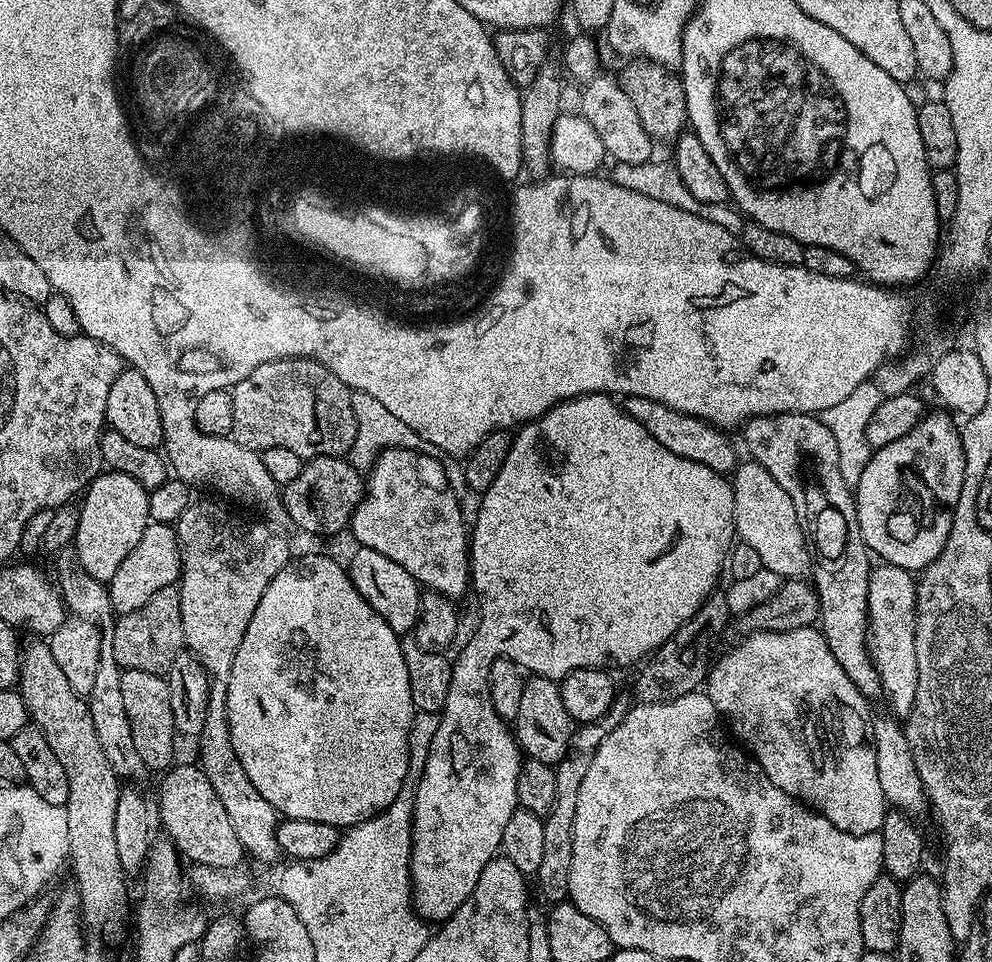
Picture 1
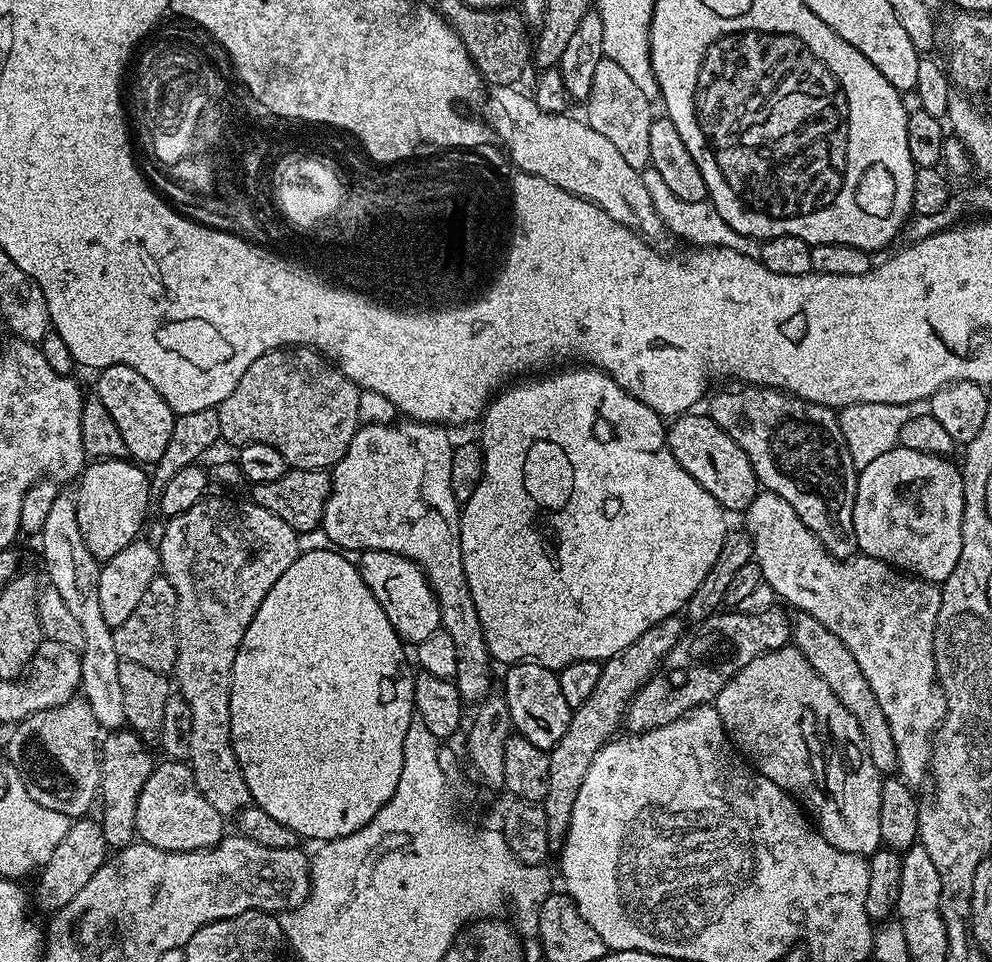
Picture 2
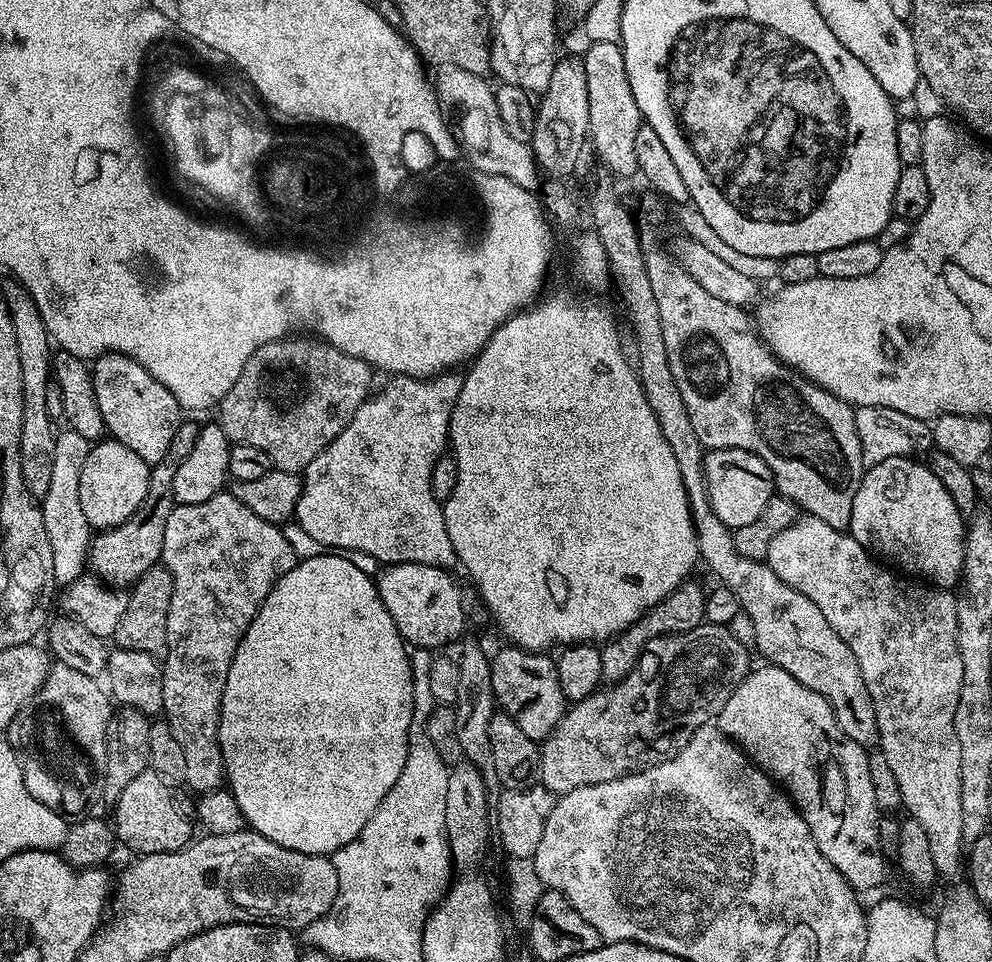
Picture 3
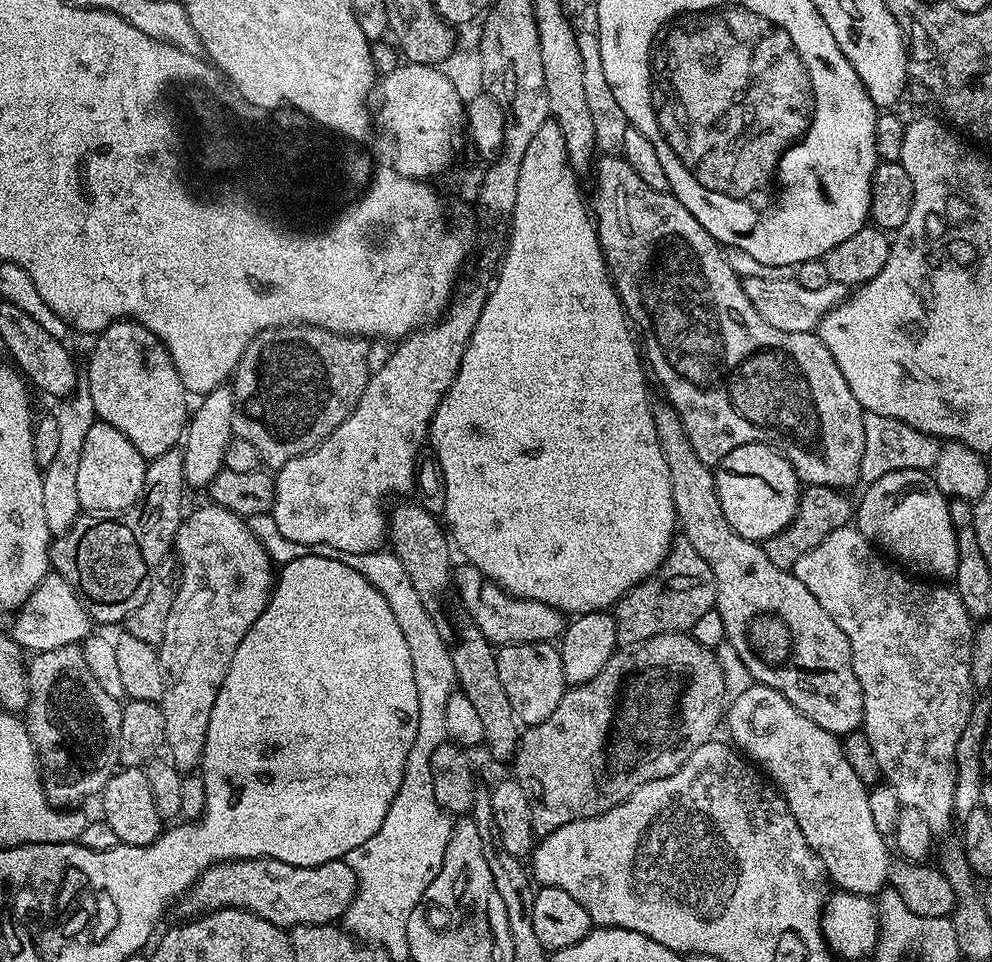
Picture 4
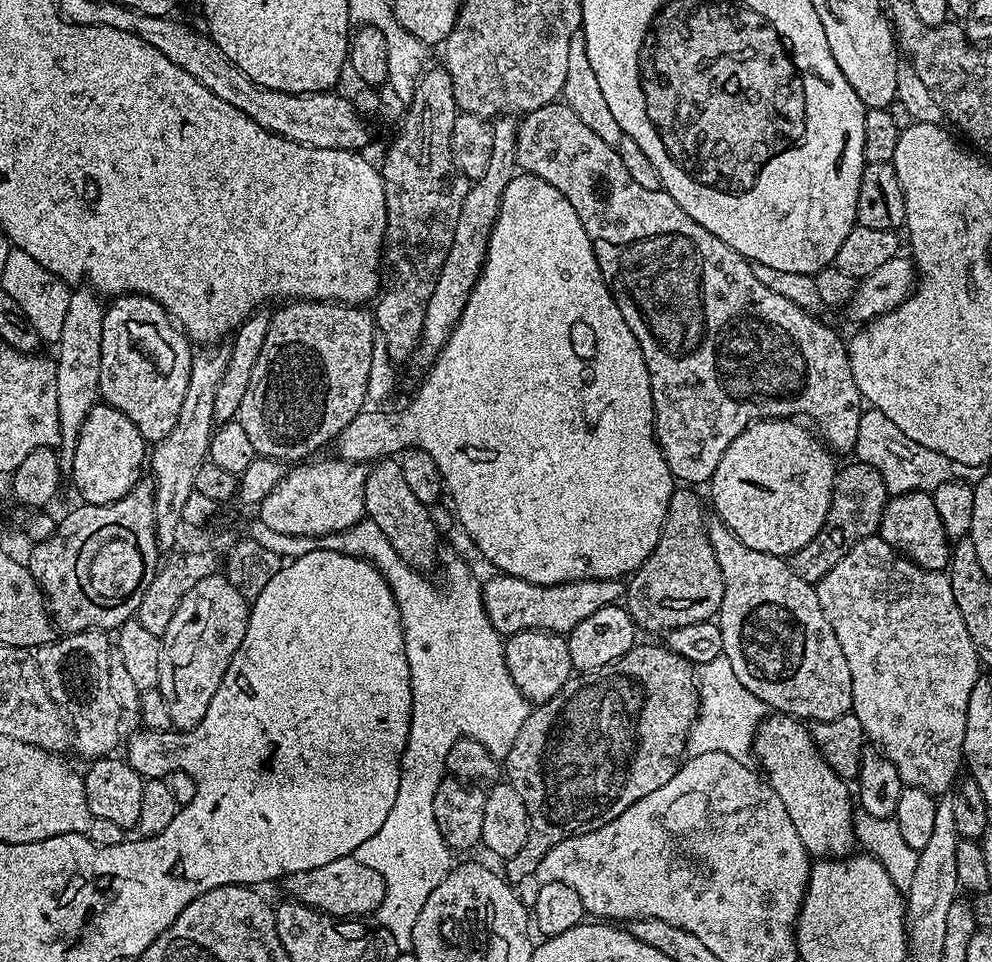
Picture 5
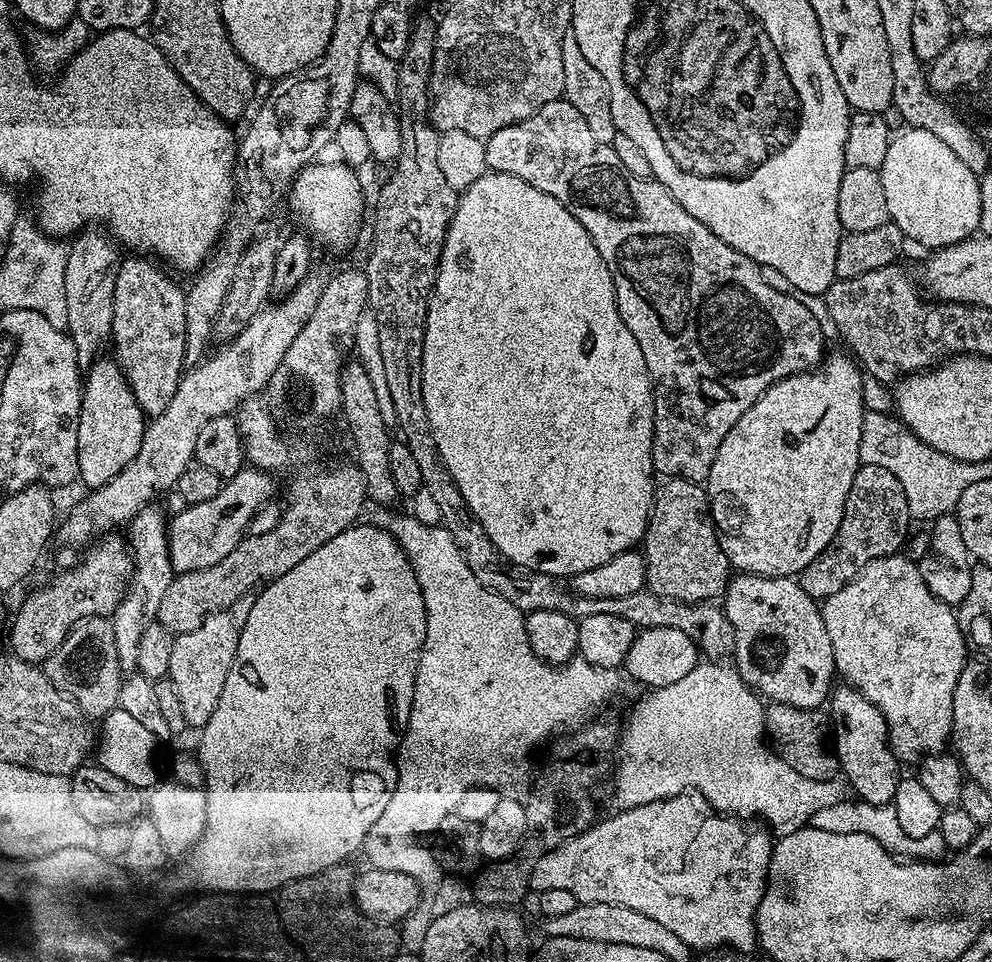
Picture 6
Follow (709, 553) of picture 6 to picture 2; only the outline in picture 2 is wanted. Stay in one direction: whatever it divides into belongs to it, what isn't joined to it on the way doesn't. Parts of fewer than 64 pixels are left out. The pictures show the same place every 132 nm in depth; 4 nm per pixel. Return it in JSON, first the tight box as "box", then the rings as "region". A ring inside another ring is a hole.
{"box":[542,615,685,850],"region":[[[674,615],[650,626],[650,630],[646,630],[642,638],[634,638],[634,642],[626,646],[626,650],[618,650],[618,654],[603,661],[600,665],[598,683],[590,693],[590,698],[586,698],[582,706],[573,708],[570,726],[566,726],[566,734],[562,734],[560,741],[548,752],[550,778],[546,778],[546,794],[542,807],[546,814],[549,849],[556,850],[563,845],[564,835],[568,832],[570,810],[574,808],[574,798],[578,798],[578,789],[586,779],[586,770],[590,770],[590,762],[594,762],[594,754],[598,754],[598,750],[602,750],[604,745],[617,735],[616,726],[619,722],[621,725],[625,719],[628,704],[634,698],[634,694],[642,685],[647,684],[660,661],[685,635],[685,621],[680,619],[679,615]]]}

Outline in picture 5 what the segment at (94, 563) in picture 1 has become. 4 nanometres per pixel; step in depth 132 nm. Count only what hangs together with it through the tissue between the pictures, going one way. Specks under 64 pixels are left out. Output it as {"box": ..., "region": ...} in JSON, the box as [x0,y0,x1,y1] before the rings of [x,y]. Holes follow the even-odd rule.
{"box":[70,402,146,504],"region":[[[99,402],[82,424],[77,449],[74,450],[70,477],[79,498],[85,504],[113,504],[118,502],[141,479],[140,467],[146,464],[146,441],[138,434],[138,426],[114,410],[114,406]]]}

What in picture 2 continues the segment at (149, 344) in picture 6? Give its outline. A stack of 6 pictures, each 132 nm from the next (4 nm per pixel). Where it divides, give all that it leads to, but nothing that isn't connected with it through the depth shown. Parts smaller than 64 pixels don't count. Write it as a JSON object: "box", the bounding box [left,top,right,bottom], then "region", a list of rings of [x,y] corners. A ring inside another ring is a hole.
{"box":[94,364,176,466],"region":[[[115,364],[101,368],[97,376],[100,377],[96,380],[94,394],[102,402],[102,406],[106,406],[110,418],[114,418],[114,426],[118,426],[122,442],[126,442],[128,456],[144,466],[156,465],[166,446],[170,446],[176,413],[162,398],[162,394],[158,394],[158,390],[154,390],[154,386],[150,386],[150,382],[146,382],[146,378],[142,378],[142,374],[138,374],[138,370],[130,366]]]}

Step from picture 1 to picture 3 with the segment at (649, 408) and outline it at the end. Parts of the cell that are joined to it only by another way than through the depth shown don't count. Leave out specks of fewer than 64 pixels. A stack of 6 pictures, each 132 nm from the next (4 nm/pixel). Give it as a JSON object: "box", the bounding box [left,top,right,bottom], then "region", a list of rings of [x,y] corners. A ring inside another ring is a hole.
{"box":[704,448,776,530],"region":[[[714,448],[705,451],[704,477],[710,506],[729,530],[754,522],[754,518],[758,518],[762,510],[766,510],[766,502],[770,502],[776,492],[770,466],[766,466],[762,458],[737,448]]]}

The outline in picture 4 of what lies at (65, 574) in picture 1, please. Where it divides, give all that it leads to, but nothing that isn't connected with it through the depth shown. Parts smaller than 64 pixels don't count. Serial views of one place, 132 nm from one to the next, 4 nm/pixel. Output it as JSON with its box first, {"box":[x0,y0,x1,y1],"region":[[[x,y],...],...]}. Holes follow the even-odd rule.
{"box":[42,385,96,536],"region":[[[77,385],[75,391],[65,397],[55,411],[58,418],[58,435],[56,457],[50,462],[50,466],[43,469],[42,502],[45,507],[47,528],[54,536],[64,535],[68,532],[73,522],[81,515],[82,509],[78,502],[78,469],[79,459],[82,458],[83,443],[86,442],[87,431],[95,424],[96,411],[94,400],[89,394],[87,385]]]}

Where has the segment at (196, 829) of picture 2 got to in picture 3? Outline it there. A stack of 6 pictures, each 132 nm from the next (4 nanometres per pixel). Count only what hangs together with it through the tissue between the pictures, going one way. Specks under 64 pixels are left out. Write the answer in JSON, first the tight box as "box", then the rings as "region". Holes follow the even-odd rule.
{"box":[114,770,194,856],"region":[[[149,770],[138,774],[138,778],[134,778],[134,782],[130,782],[130,786],[126,786],[126,790],[122,790],[114,802],[117,841],[136,852],[132,854],[140,856],[155,852],[179,852],[181,848],[187,848],[194,836],[194,804],[191,799],[188,801],[187,791],[180,791],[184,790],[169,784],[157,772]]]}

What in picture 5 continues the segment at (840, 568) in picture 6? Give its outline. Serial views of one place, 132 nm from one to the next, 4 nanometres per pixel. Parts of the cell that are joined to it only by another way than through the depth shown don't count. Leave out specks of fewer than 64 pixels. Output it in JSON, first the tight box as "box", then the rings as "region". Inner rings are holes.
{"box":[790,463,890,586],"region":[[[851,463],[845,468],[843,465],[837,471],[830,510],[826,514],[822,530],[818,530],[816,537],[806,542],[806,546],[802,546],[802,550],[798,550],[790,558],[794,574],[798,574],[798,578],[802,578],[807,584],[814,586],[854,545],[879,533],[882,510],[890,499],[888,487],[886,482],[882,482],[882,474],[878,474],[874,466]]]}

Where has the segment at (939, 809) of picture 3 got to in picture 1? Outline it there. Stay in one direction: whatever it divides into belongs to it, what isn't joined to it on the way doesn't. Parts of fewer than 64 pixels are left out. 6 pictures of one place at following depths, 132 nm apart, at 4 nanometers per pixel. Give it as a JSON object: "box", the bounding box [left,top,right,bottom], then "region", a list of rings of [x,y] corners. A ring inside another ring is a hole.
{"box":[730,458,918,718],"region":[[[748,458],[737,467],[730,483],[734,494],[734,522],[739,543],[750,546],[762,558],[766,568],[781,578],[800,578],[809,571],[810,556],[804,549],[806,533],[798,514],[794,510],[794,502],[778,482],[774,482],[774,474],[766,470],[766,466]],[[881,563],[873,567],[868,587],[868,652],[876,663],[880,675],[880,687],[892,703],[891,711],[897,717],[906,718],[912,713],[914,694],[918,694],[918,658],[914,654],[914,634],[916,633],[916,585],[917,577],[904,568]]]}

